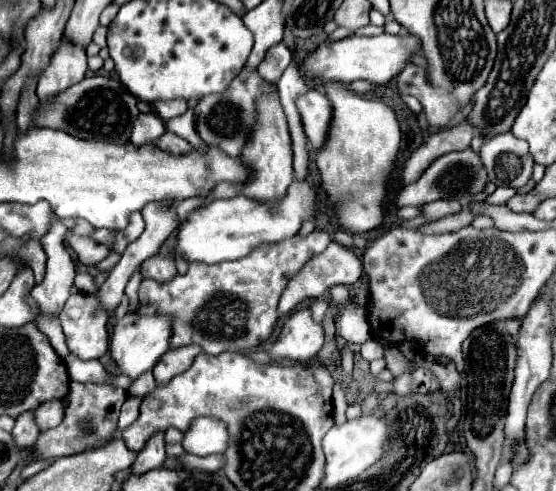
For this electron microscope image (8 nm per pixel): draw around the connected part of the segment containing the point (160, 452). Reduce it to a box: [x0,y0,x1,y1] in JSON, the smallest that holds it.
[130,434,166,474]

